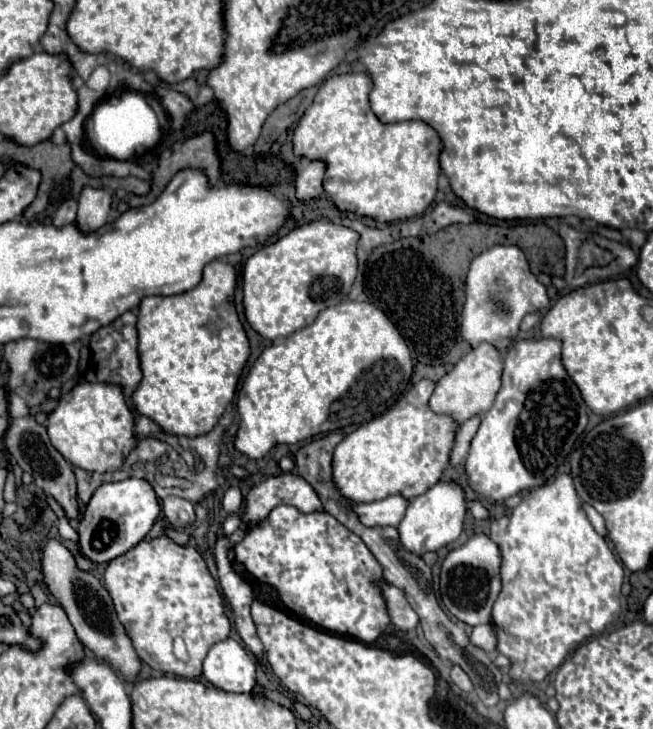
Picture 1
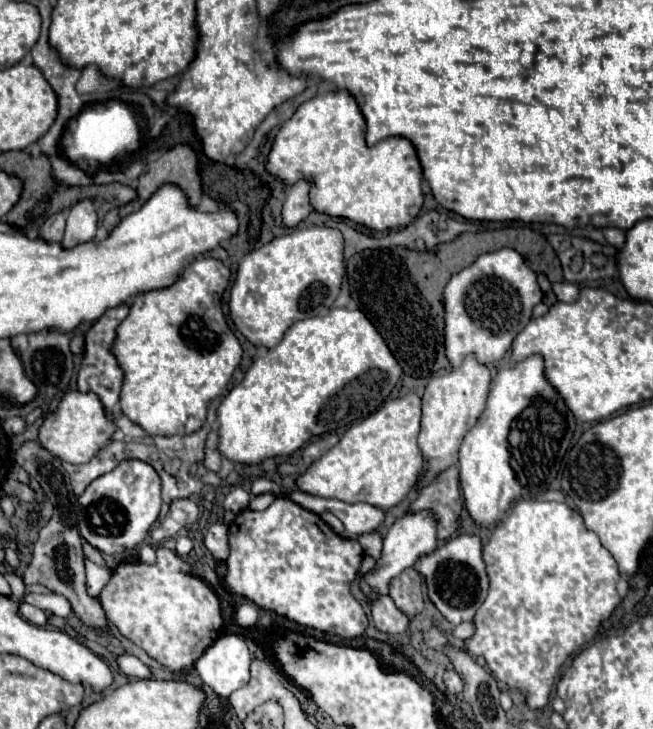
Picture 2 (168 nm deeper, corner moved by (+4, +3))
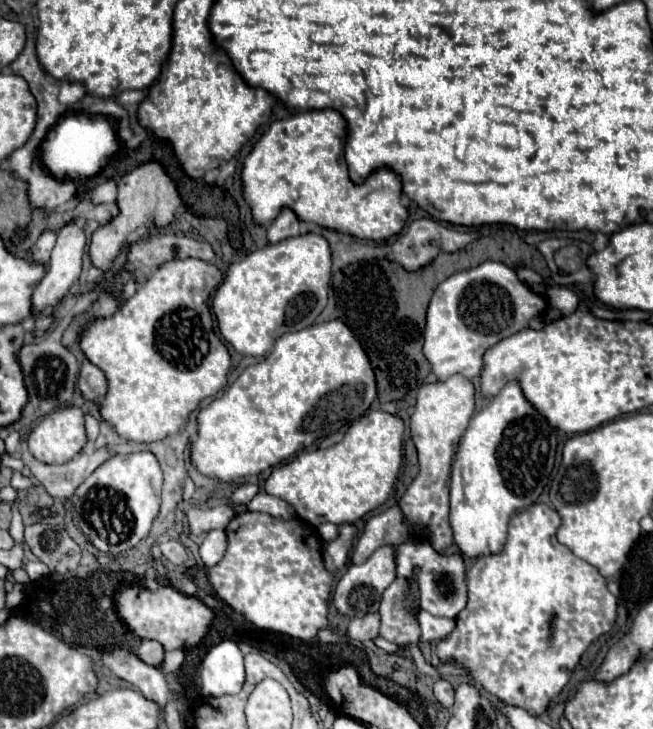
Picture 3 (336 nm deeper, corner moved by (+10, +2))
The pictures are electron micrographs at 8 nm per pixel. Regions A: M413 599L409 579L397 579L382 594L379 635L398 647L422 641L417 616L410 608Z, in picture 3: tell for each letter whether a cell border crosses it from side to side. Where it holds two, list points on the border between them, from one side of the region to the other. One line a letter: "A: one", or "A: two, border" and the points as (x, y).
A: one

